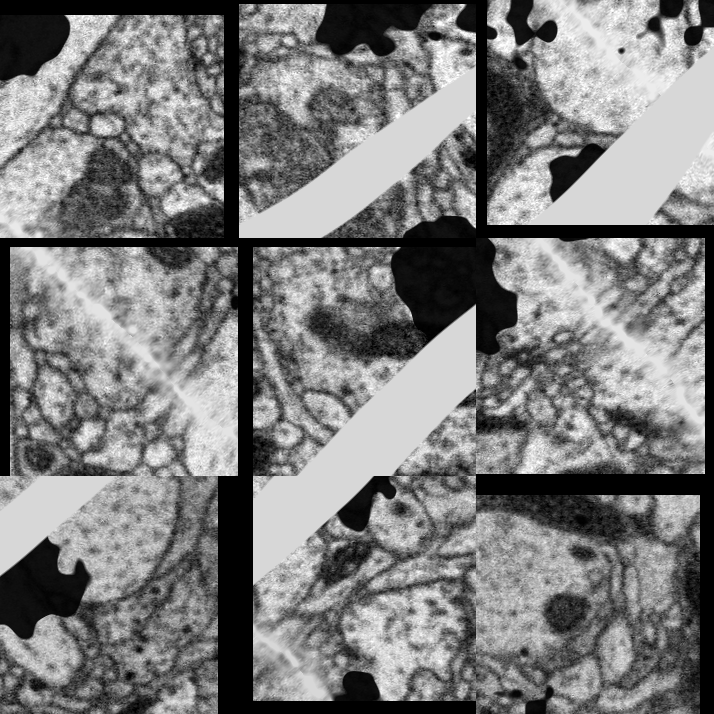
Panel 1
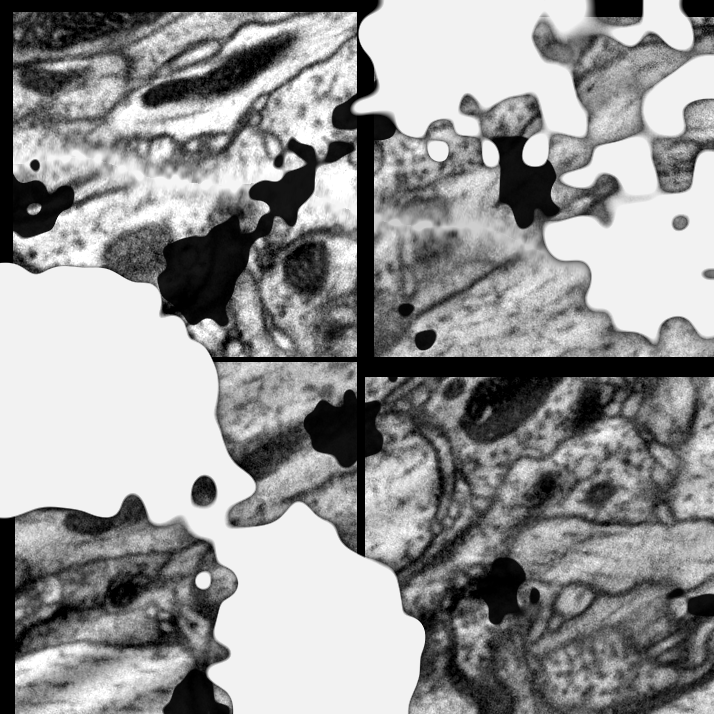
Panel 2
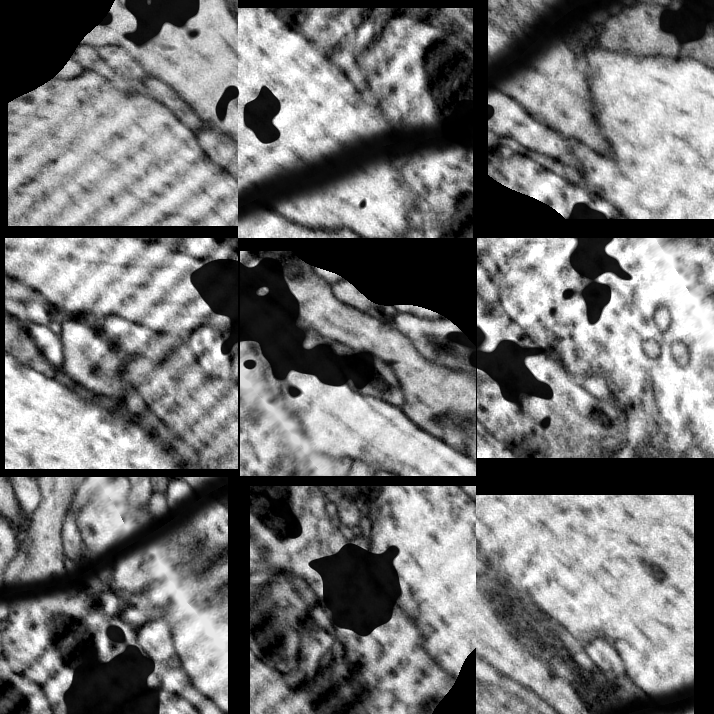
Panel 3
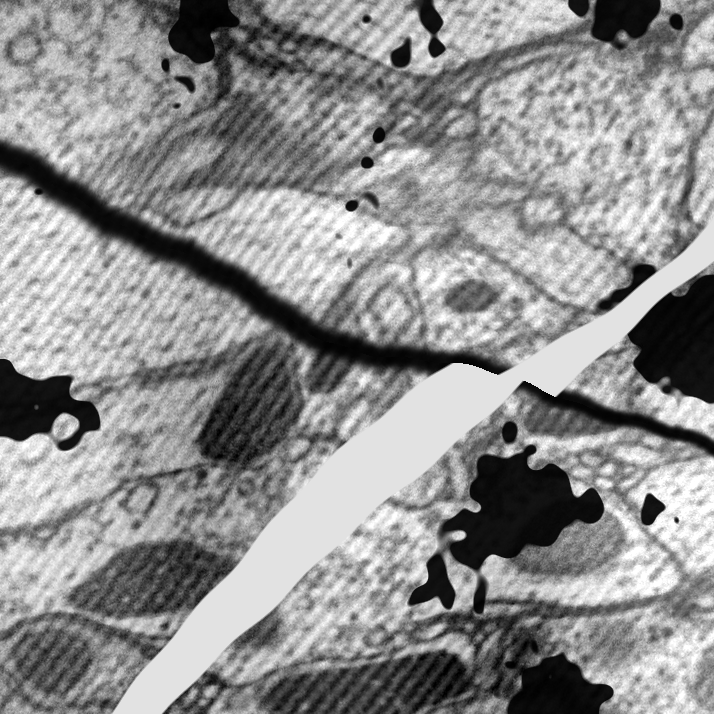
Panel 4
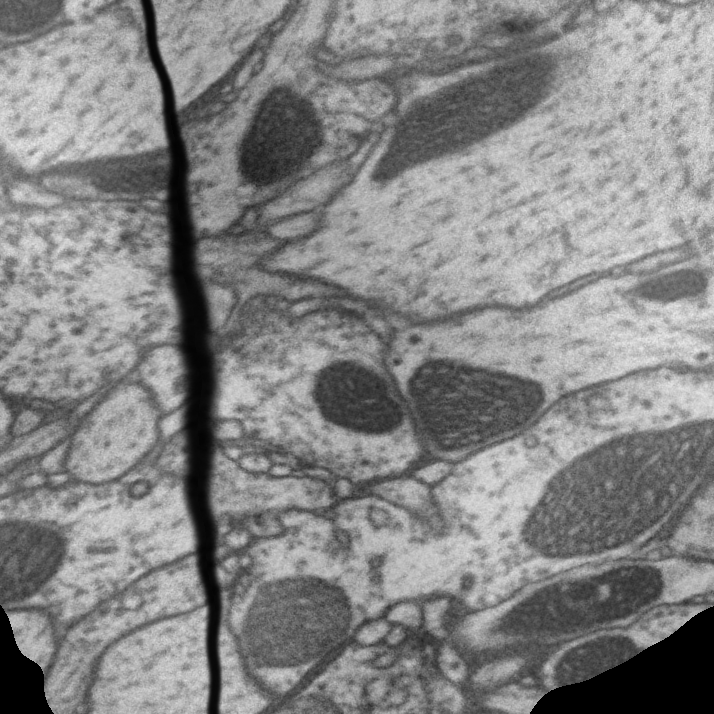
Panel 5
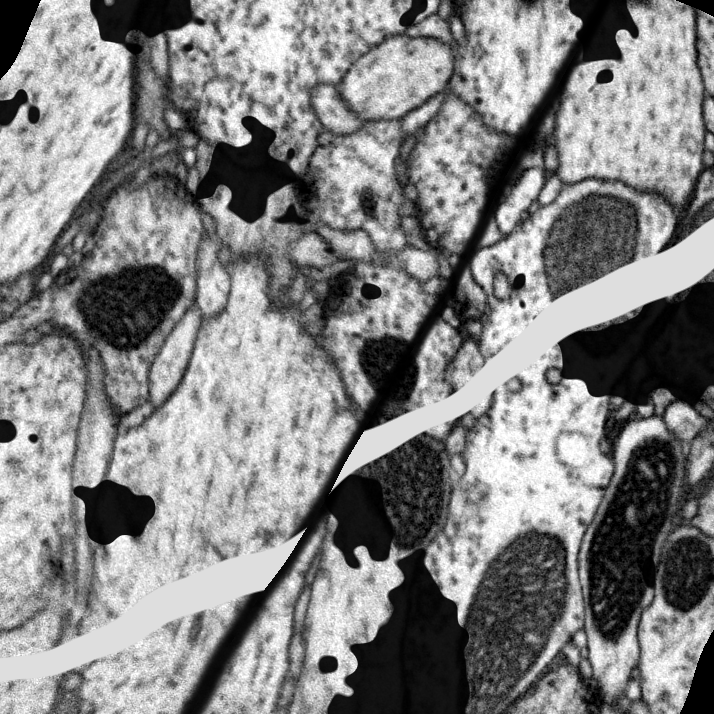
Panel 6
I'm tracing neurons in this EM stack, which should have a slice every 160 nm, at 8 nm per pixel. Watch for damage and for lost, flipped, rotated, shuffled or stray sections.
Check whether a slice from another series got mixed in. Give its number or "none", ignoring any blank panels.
1

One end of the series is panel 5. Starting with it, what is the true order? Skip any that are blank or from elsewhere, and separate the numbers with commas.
5, 6, 4, 2, 3

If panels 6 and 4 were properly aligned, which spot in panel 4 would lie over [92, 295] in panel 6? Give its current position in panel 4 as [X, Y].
[256, 87]

